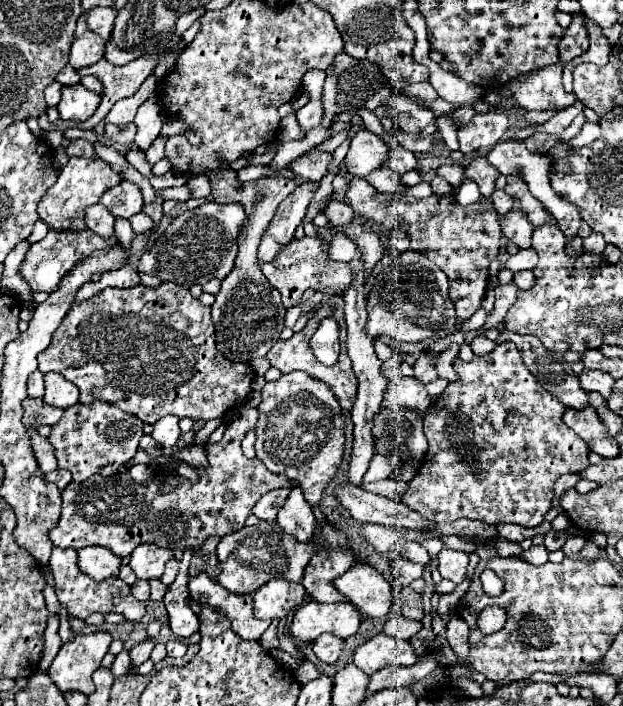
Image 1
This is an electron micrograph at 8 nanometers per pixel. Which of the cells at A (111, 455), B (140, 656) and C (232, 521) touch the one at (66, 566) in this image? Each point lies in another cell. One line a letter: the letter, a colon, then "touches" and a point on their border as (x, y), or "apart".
A: apart
B: apart
C: touches (65, 547)

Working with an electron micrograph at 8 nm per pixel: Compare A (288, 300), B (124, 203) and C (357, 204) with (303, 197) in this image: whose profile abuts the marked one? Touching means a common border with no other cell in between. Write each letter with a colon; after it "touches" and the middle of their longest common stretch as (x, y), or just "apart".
A: touches (277, 254)
B: apart
C: apart

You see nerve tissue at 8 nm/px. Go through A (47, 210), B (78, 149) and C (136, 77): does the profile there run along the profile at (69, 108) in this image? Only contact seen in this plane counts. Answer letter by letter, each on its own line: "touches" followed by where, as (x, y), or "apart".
A: apart
B: apart
C: touches (87, 118)

